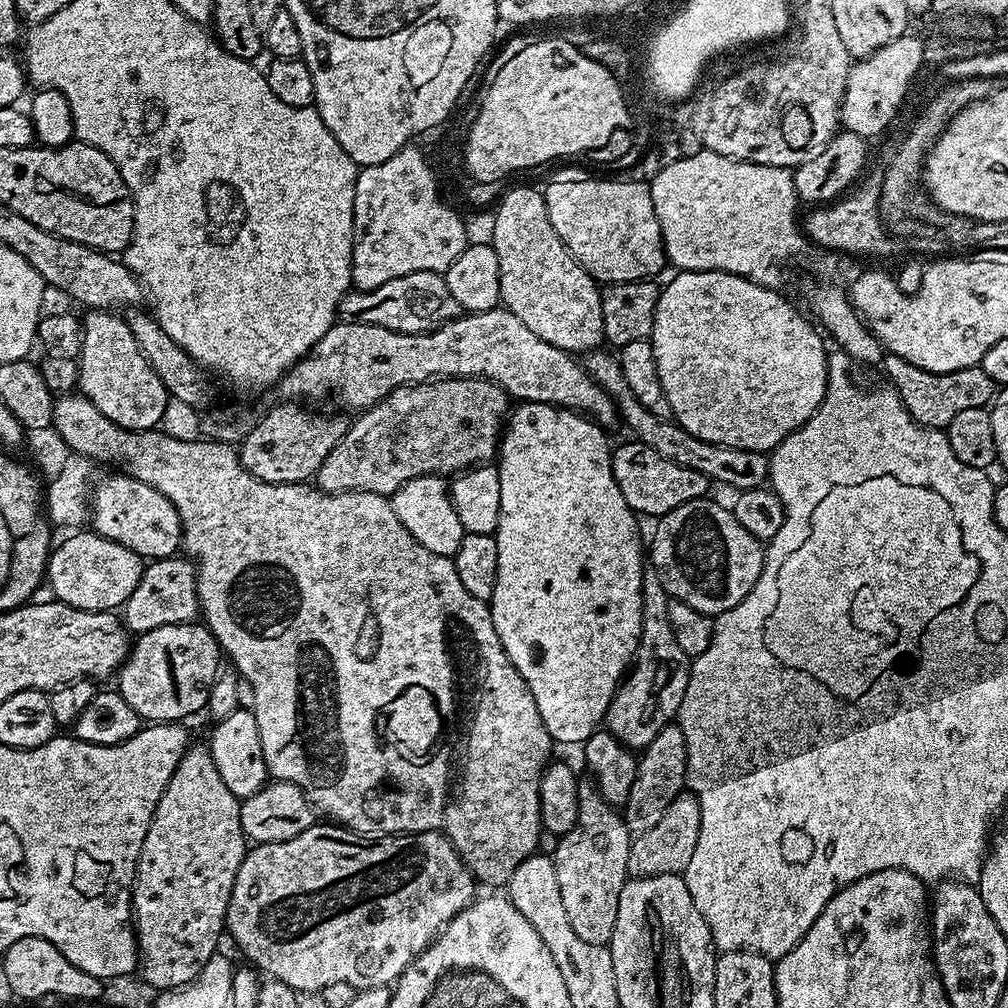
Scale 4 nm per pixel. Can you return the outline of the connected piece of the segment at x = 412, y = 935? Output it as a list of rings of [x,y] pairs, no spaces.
[[[312,823],[309,828],[302,830],[302,834],[286,842],[256,844],[245,851],[242,866],[238,866],[238,874],[234,878],[234,890],[230,894],[230,902],[224,915],[227,935],[229,937],[232,935],[233,942],[244,951],[245,958],[249,960],[245,961],[249,965],[255,966],[265,977],[286,982],[286,986],[290,986],[297,994],[318,994],[333,982],[350,982],[350,986],[358,990],[395,985],[398,977],[406,970],[406,966],[415,962],[416,957],[421,956],[431,946],[432,941],[444,931],[446,925],[472,903],[477,895],[477,881],[471,870],[464,865],[464,859],[456,853],[456,847],[443,832],[414,832],[365,838],[335,823],[323,823]]]

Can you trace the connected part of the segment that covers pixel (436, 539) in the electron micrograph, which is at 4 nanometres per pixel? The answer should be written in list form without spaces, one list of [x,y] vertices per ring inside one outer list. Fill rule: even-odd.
[[[415,476],[406,482],[390,497],[394,514],[398,514],[398,522],[410,530],[414,537],[430,554],[442,554],[455,558],[458,546],[462,546],[462,538],[466,535],[462,522],[458,519],[458,510],[454,510],[450,484],[443,476]]]

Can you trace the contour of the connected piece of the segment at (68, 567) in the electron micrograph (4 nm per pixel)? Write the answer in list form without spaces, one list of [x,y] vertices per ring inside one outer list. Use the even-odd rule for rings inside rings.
[[[80,530],[69,540],[64,540],[55,545],[48,560],[46,584],[52,588],[55,599],[61,604],[69,604],[78,610],[91,612],[110,612],[119,609],[134,594],[134,586],[142,578],[146,564],[134,550],[122,546],[105,536],[98,536],[91,530]]]

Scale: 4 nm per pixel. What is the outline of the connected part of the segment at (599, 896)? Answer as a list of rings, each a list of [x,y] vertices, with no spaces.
[[[581,782],[578,786],[578,822],[574,822],[572,829],[560,837],[554,859],[558,890],[562,890],[562,906],[566,909],[566,918],[582,942],[590,942],[594,946],[611,945],[614,926],[618,922],[618,898],[622,894],[622,886],[630,879],[628,859],[632,842],[633,837],[624,824],[623,815],[608,804],[606,798],[602,798],[595,784]]]

